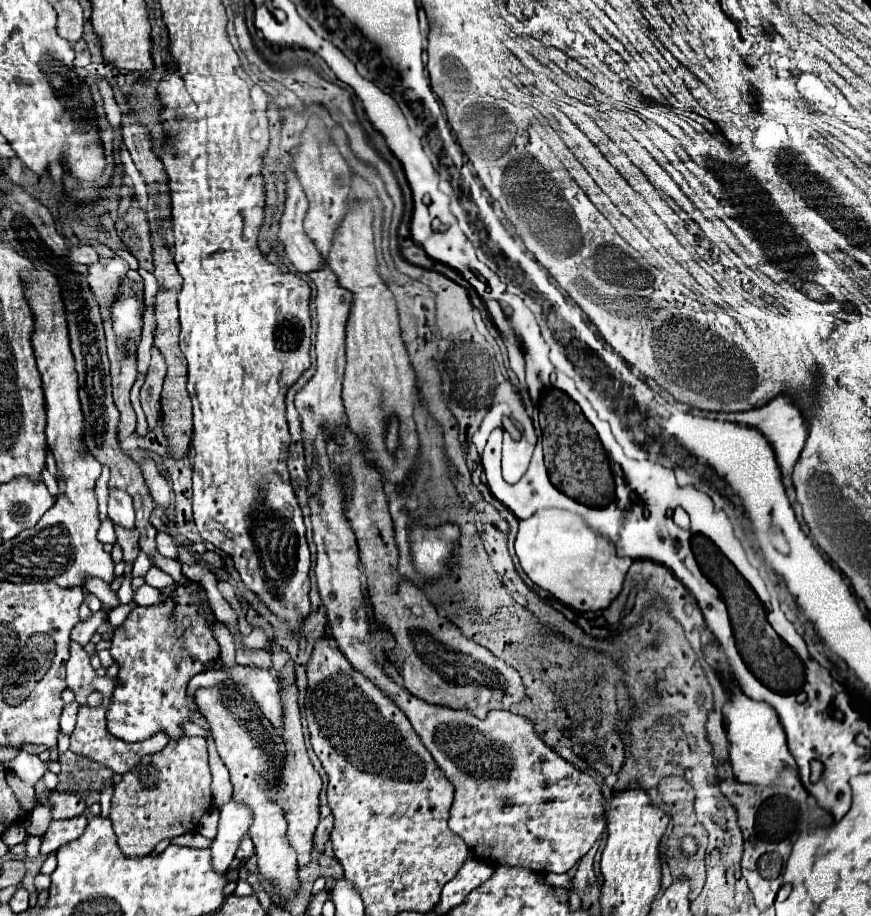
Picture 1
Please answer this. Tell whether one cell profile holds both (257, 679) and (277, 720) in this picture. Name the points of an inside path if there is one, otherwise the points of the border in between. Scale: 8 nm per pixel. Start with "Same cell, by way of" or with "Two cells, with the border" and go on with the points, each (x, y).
Same cell, by way of (266, 700)

